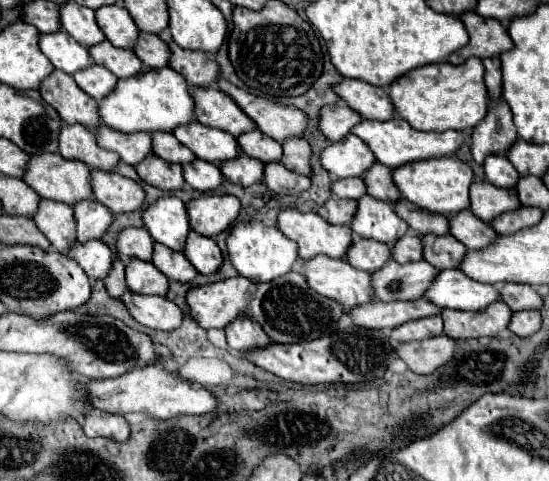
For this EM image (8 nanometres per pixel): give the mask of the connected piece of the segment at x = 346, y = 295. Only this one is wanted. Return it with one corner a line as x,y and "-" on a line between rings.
326,255
302,259
302,275
308,287
328,299
344,303
346,309
374,299
370,273
354,269
346,259
332,259

